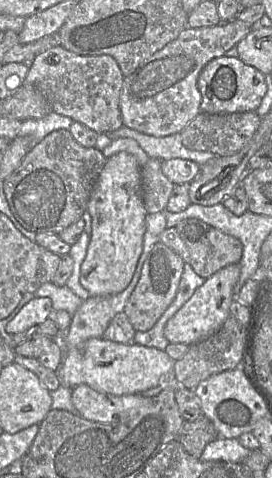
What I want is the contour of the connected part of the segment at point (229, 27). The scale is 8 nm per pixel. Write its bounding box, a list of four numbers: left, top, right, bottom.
[119,18,253,137]

